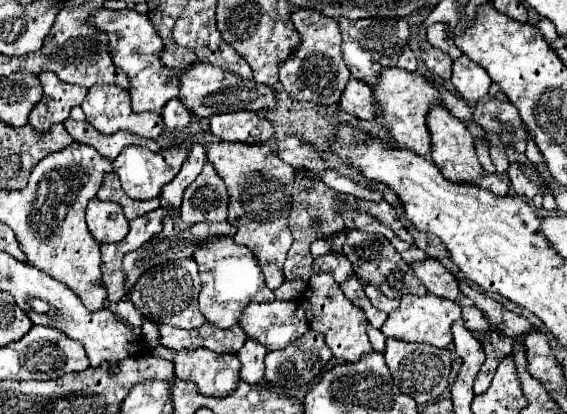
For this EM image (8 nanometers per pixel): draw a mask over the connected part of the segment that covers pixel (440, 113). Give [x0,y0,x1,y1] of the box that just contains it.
[427,107,509,195]

